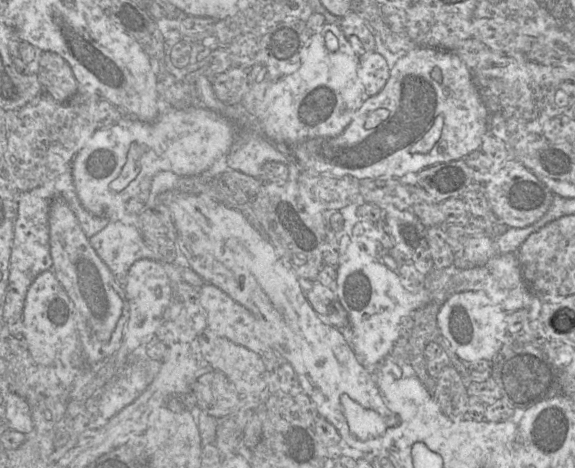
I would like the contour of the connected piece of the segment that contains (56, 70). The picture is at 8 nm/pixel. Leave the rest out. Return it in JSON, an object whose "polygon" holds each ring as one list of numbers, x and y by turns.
{"polygon":[[42,52,37,76,46,93,58,102,69,101,79,90,70,65,57,53]]}

